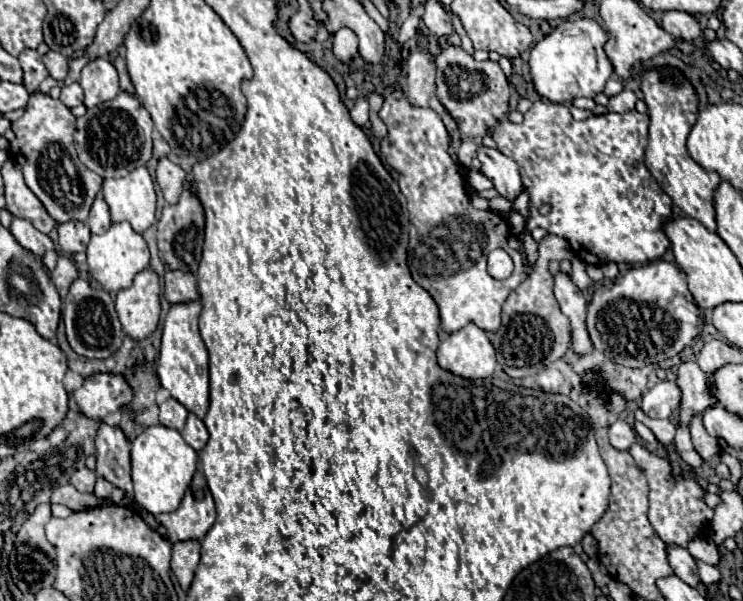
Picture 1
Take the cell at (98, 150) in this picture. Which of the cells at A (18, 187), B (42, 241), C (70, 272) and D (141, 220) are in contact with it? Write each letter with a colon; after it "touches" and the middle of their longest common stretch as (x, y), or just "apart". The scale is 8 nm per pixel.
A: apart
B: apart
C: apart
D: touches (127, 174)

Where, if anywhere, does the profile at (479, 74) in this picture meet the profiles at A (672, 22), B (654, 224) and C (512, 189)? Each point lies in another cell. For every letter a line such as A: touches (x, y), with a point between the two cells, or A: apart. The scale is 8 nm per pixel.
A: apart
B: touches (497, 124)
C: touches (476, 149)

